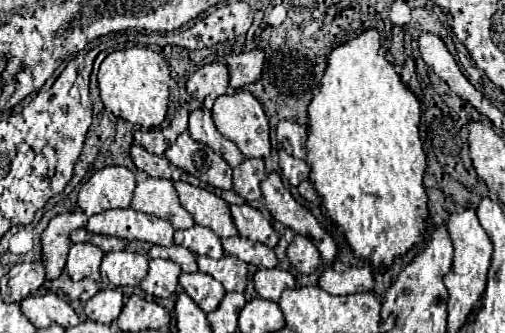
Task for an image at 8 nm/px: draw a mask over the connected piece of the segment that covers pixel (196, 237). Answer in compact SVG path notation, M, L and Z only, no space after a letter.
M194 225L186 231L176 231L176 243L188 247L196 255L208 255L212 259L222 259L226 255L222 247L222 239L208 227Z

